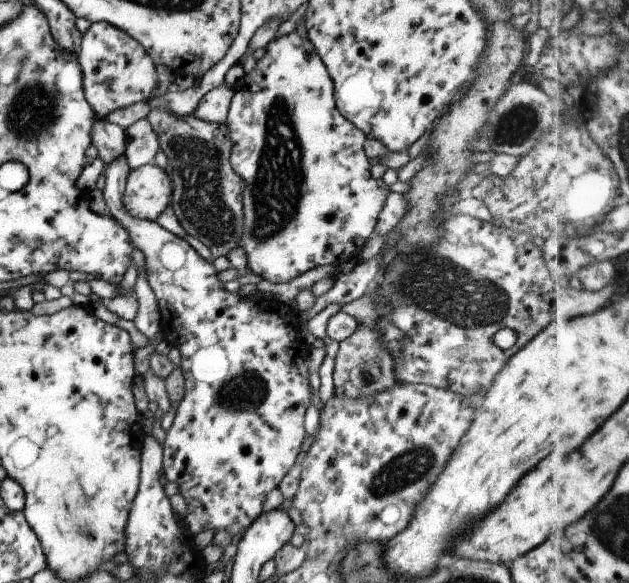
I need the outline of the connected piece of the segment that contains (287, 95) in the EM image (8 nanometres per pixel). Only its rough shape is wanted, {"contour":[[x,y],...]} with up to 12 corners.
{"contour":[[308,39],[233,91],[240,248],[270,284],[353,260],[389,189]]}

